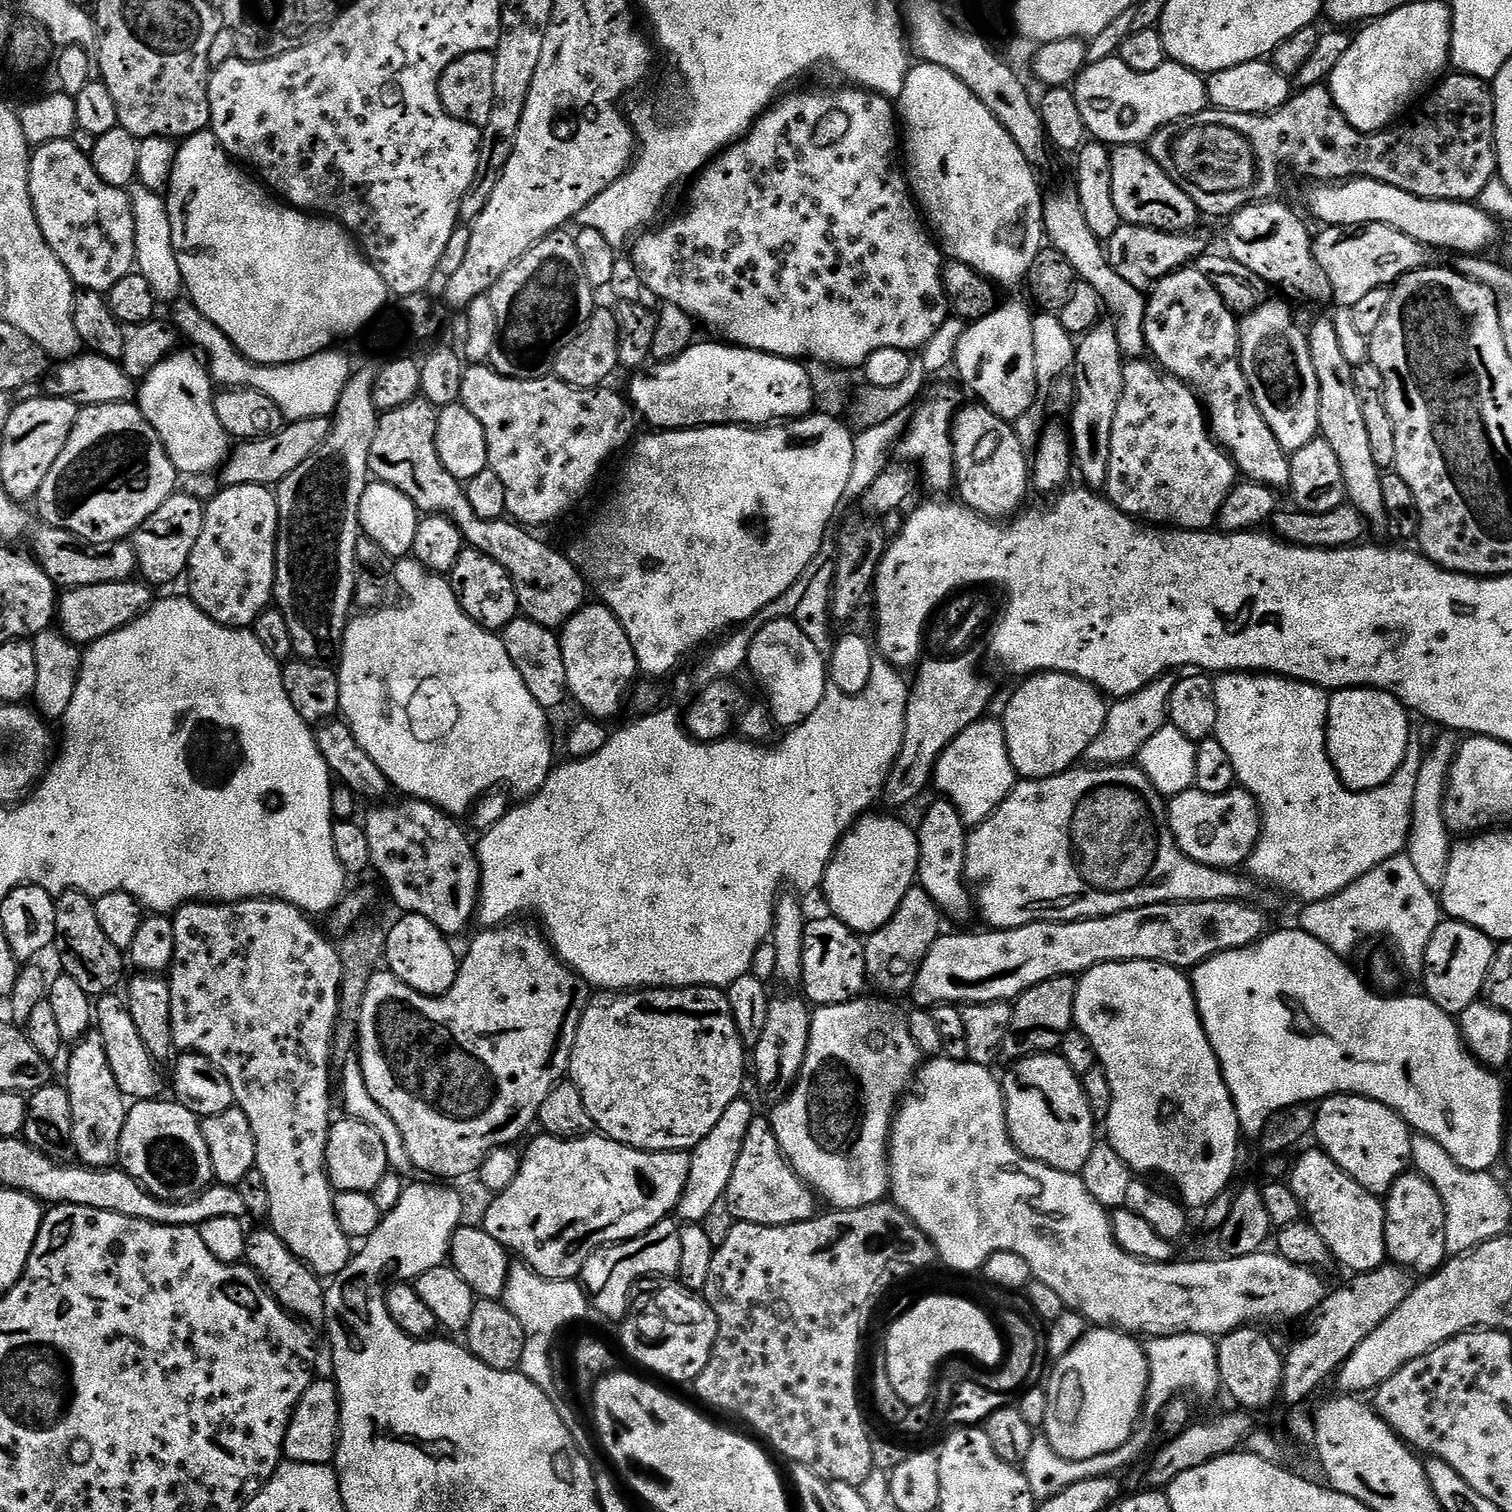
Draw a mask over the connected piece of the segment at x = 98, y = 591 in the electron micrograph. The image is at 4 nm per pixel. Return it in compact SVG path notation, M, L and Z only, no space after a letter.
M132 580L110 582L98 586L69 588L59 597L56 605L56 620L59 631L77 646L87 646L98 638L134 622L153 603L153 589L147 583L136 584Z

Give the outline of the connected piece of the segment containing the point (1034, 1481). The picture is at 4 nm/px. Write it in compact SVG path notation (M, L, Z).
M1174 1334L1173 1336L1153 1336L1143 1345L1148 1356L1148 1389L1144 1395L1144 1409L1140 1411L1140 1421L1130 1438L1110 1454L1102 1454L1095 1458L1068 1460L1062 1458L1049 1445L1047 1437L1033 1437L1029 1453L1026 1454L1022 1465L1022 1471L1027 1481L1030 1482L1031 1492L1036 1500L1049 1500L1056 1494L1060 1494L1068 1486L1075 1482L1085 1481L1086 1478L1098 1478L1113 1476L1119 1471L1132 1465L1153 1447L1154 1432L1159 1431L1163 1413L1164 1400L1160 1396L1180 1394L1185 1388L1196 1396L1212 1396L1218 1392L1220 1371L1218 1370L1218 1358L1216 1357L1217 1341L1211 1336L1194 1334Z

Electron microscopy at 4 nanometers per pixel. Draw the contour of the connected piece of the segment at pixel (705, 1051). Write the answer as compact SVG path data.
M646 988L627 992L601 991L593 995L584 1007L580 1025L576 1031L576 1041L572 1047L572 1057L568 1072L572 1083L578 1086L586 1110L590 1110L593 1125L610 1140L637 1148L643 1152L688 1152L698 1146L706 1134L718 1125L726 1108L735 1100L741 1099L744 1088L744 1052L746 1046L738 1034L734 1014L730 1010L727 995L718 988Z

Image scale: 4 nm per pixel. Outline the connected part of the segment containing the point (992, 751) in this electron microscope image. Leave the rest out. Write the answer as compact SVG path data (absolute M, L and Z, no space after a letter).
M999 719L977 720L950 746L940 753L940 761L934 773L935 787L940 787L939 795L949 800L958 809L965 825L975 826L987 820L996 807L1011 794L1018 783L1014 766L1008 757L1004 725Z

